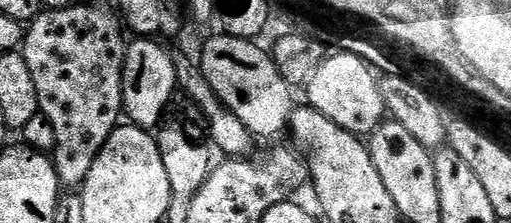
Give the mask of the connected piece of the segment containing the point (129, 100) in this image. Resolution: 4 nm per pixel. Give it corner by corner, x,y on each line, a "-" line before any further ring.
138,36
126,47
122,77
122,108
125,117
141,130
153,131
162,122
160,121
162,113
165,112
166,105
173,100
178,90
174,67
175,55
169,54
161,46
162,44
161,41
153,38

